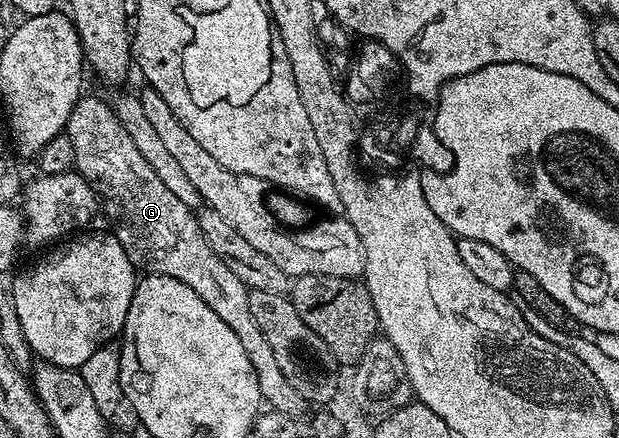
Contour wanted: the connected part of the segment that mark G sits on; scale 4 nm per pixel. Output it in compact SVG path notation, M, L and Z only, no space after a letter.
M84 94L77 105L73 105L73 113L69 113L65 133L69 141L73 141L74 170L94 185L102 214L111 218L115 240L125 248L133 266L140 272L173 277L181 281L181 285L189 285L189 289L193 289L193 293L197 293L197 297L201 297L201 301L237 333L257 373L263 403L272 411L298 416L298 411L305 407L305 400L289 381L285 381L285 373L281 373L277 357L273 357L273 348L261 329L257 329L257 321L253 321L253 313L249 313L248 287L232 273L225 261L221 261L221 257L217 257L217 253L213 253L213 249L209 249L196 212L178 199L157 178L157 173L153 173L149 161L145 161L137 145L133 145L125 125L117 121L114 106L108 100L106 103L95 95Z

